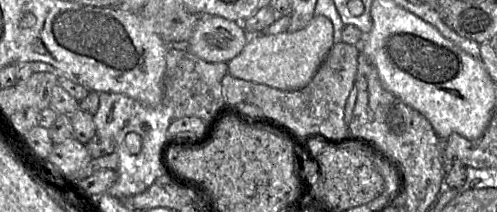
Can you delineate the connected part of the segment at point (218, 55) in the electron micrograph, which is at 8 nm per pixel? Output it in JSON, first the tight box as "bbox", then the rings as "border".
{"bbox":[189,16,249,62],"border":[[[199,16],[191,37],[189,52],[207,62],[225,62],[237,56],[249,40],[249,34],[241,22],[227,20],[220,16]]]}

